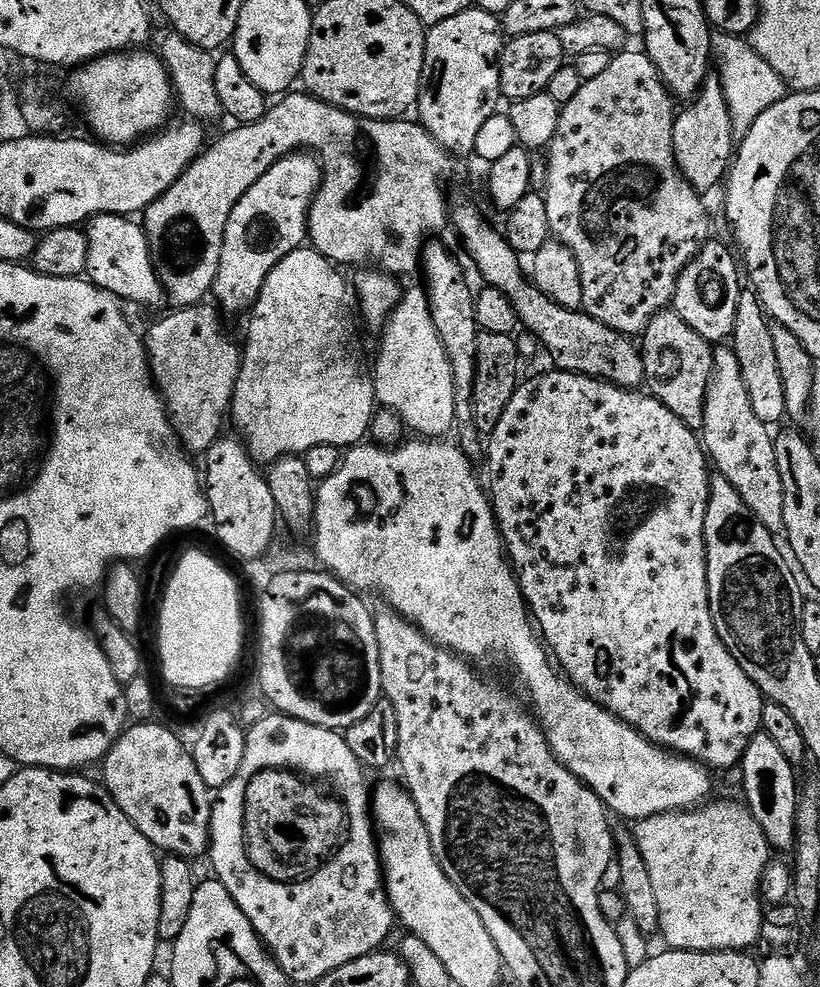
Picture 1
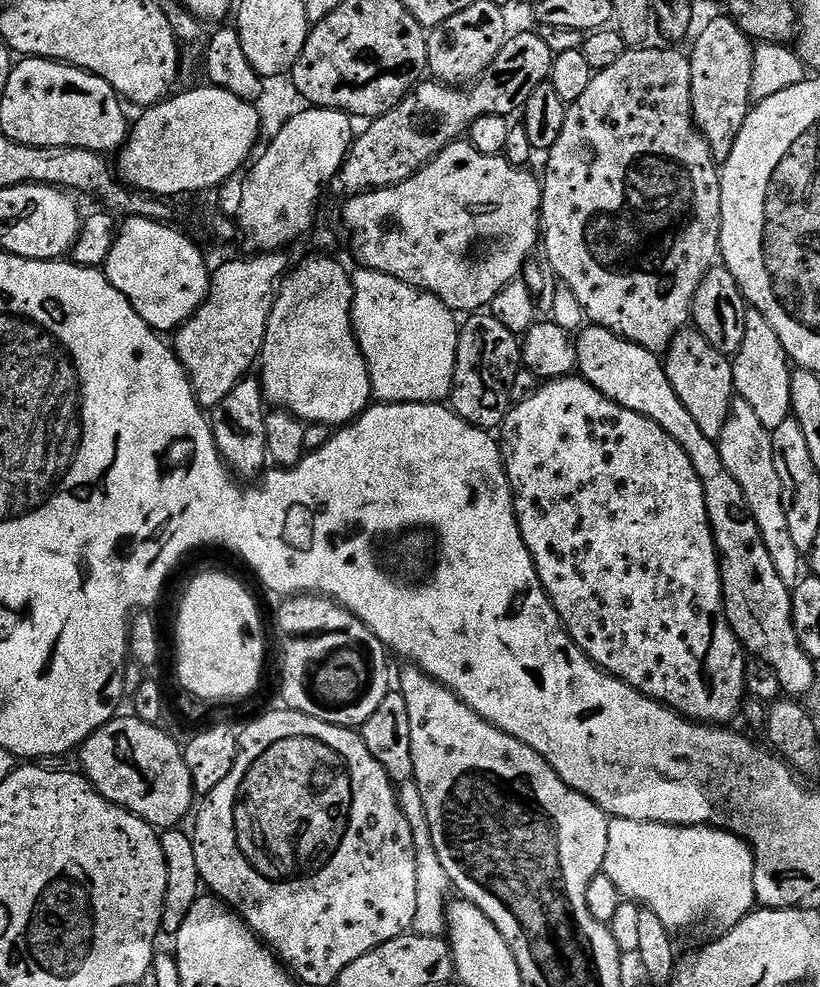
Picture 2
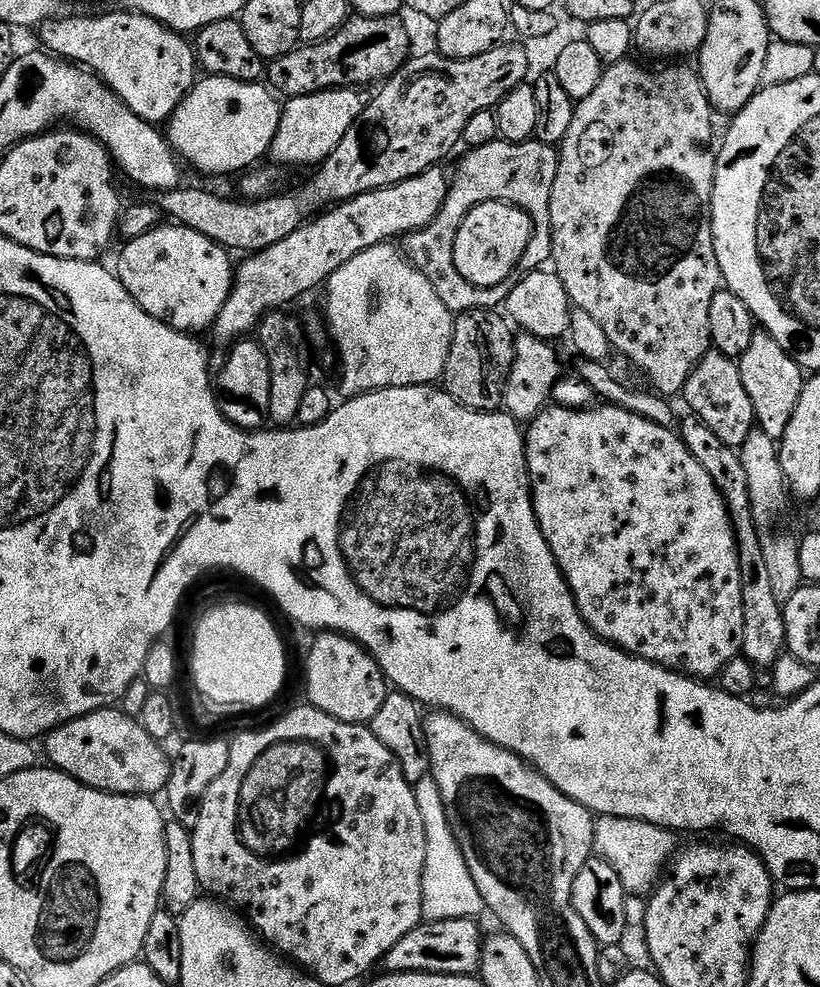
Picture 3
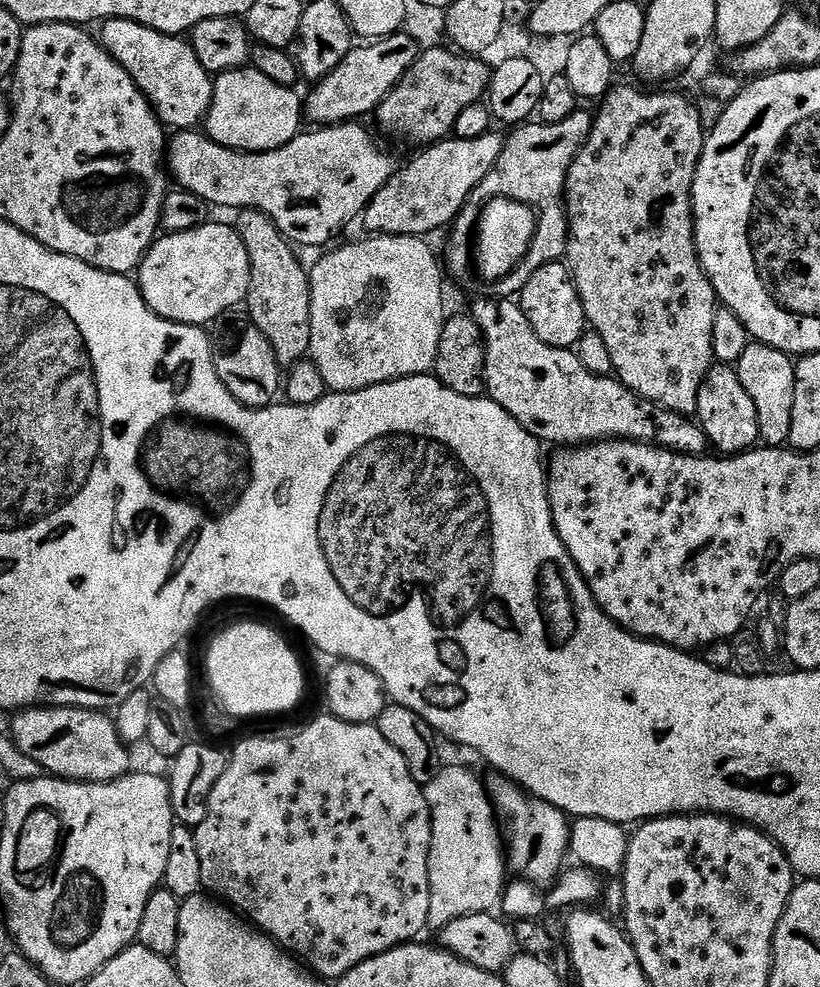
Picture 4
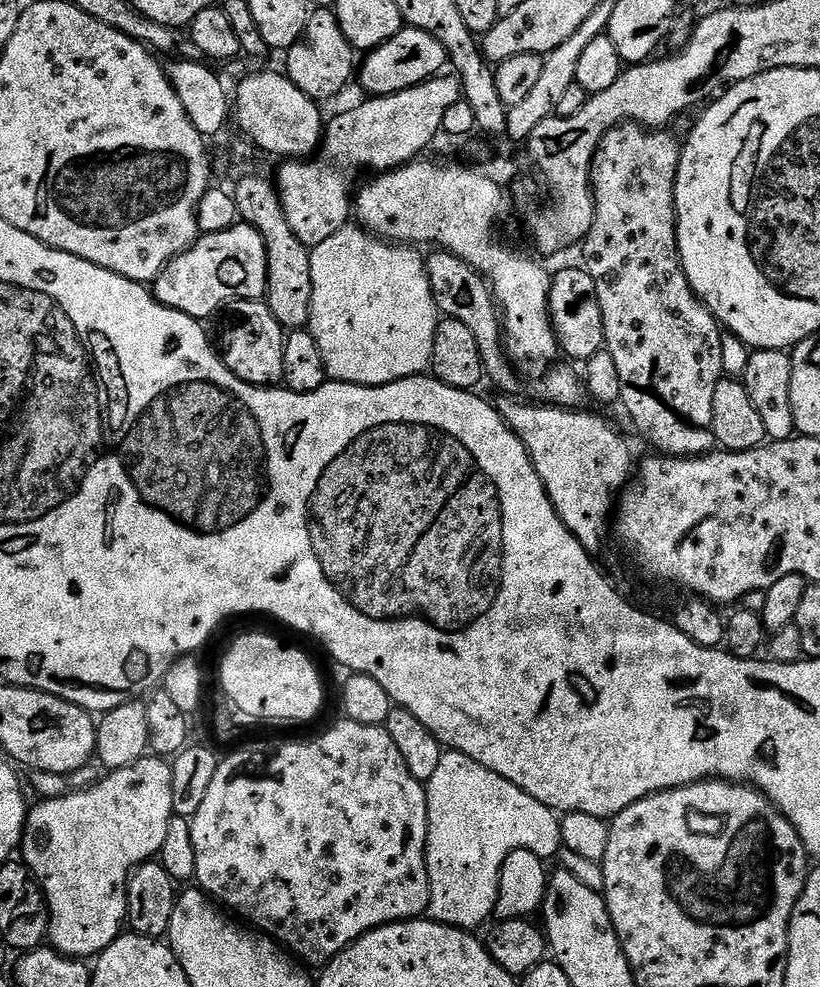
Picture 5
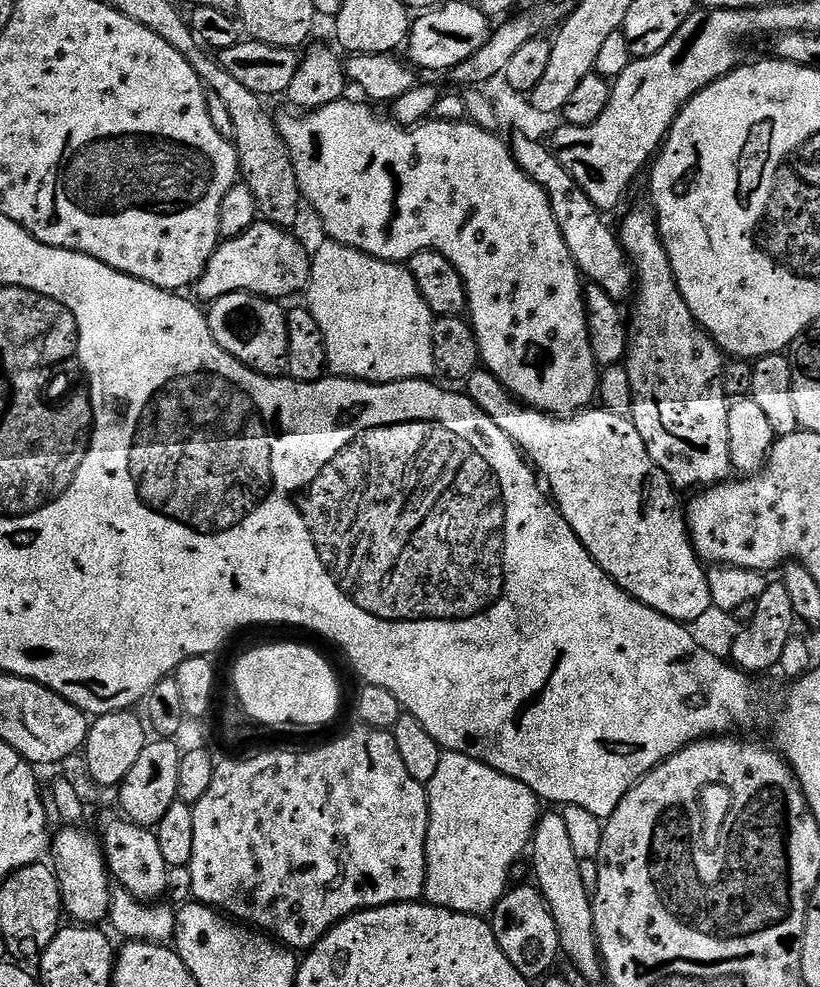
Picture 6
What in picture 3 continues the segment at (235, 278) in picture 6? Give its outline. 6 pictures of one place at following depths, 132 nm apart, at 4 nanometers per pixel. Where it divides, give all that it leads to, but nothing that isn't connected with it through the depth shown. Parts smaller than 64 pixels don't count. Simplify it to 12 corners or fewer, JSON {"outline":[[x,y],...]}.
{"outline":[[175,222],[123,245],[114,271],[174,332],[215,325],[229,249]]}

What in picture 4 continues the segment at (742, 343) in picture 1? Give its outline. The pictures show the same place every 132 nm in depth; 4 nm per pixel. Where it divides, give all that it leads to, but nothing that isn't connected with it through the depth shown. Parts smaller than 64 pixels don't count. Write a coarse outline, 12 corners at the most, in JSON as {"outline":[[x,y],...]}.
{"outline":[[749,343],[734,366],[758,410],[760,439],[790,438],[796,366],[788,353]]}

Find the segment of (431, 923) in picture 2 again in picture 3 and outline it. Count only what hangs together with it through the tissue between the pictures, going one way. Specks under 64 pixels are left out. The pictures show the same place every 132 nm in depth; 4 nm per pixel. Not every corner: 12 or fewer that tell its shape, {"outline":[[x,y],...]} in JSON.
{"outline":[[431,775],[415,786],[426,826],[424,920],[471,920],[484,899]]}

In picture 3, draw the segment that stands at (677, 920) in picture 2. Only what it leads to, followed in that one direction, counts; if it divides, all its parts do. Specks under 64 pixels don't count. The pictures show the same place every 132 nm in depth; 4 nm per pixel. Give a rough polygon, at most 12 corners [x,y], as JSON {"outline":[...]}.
{"outline":[[596,816],[595,855],[647,897],[677,851],[650,822]]}

